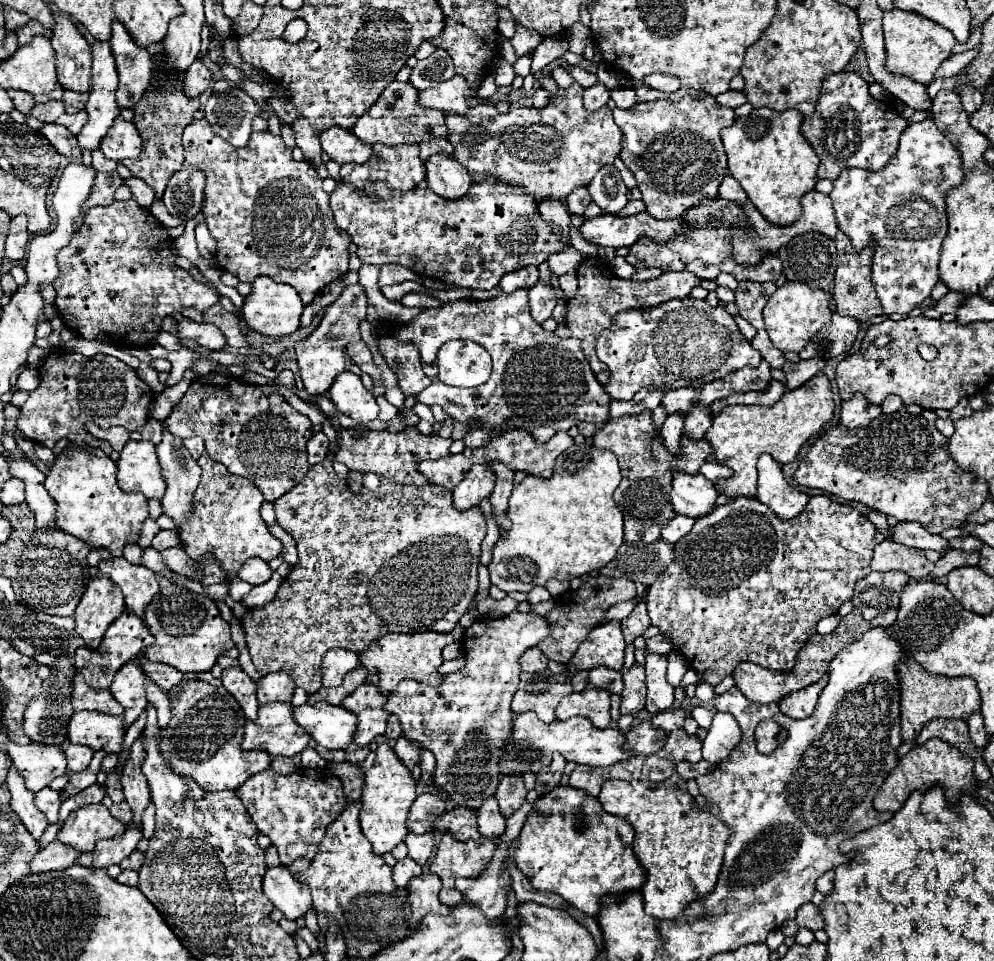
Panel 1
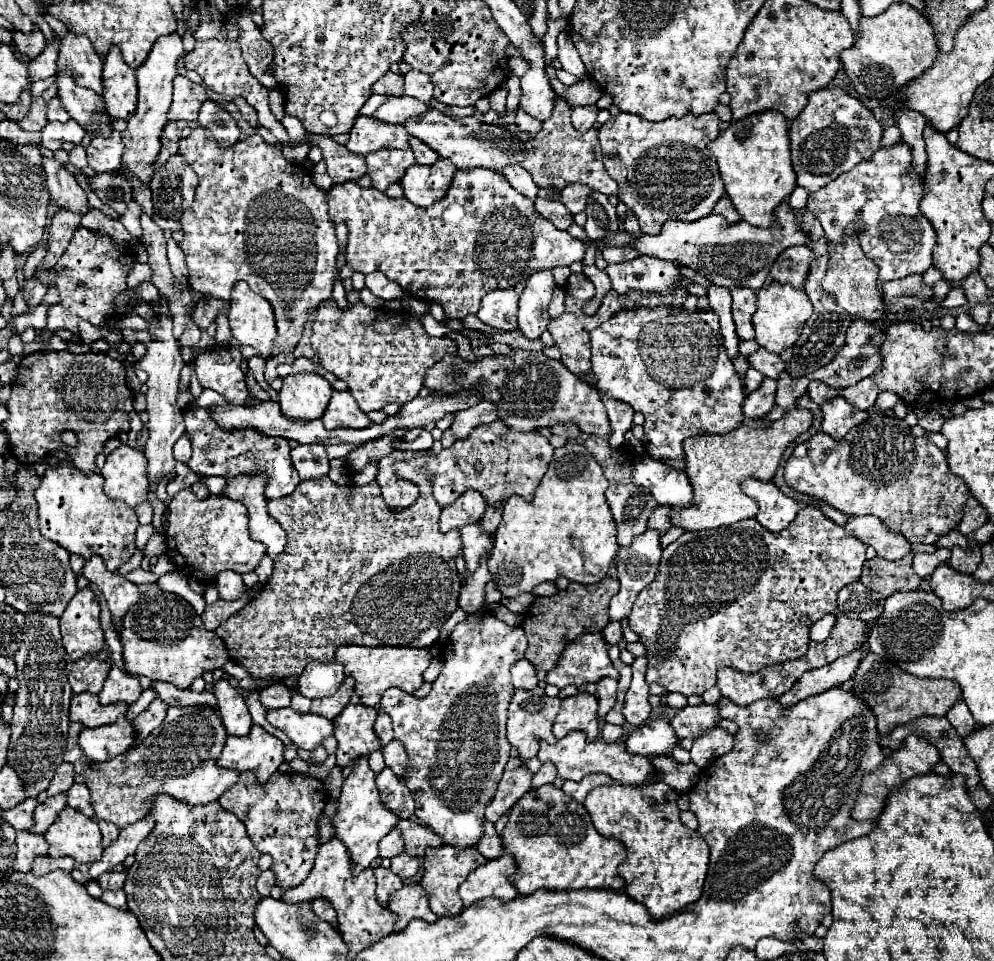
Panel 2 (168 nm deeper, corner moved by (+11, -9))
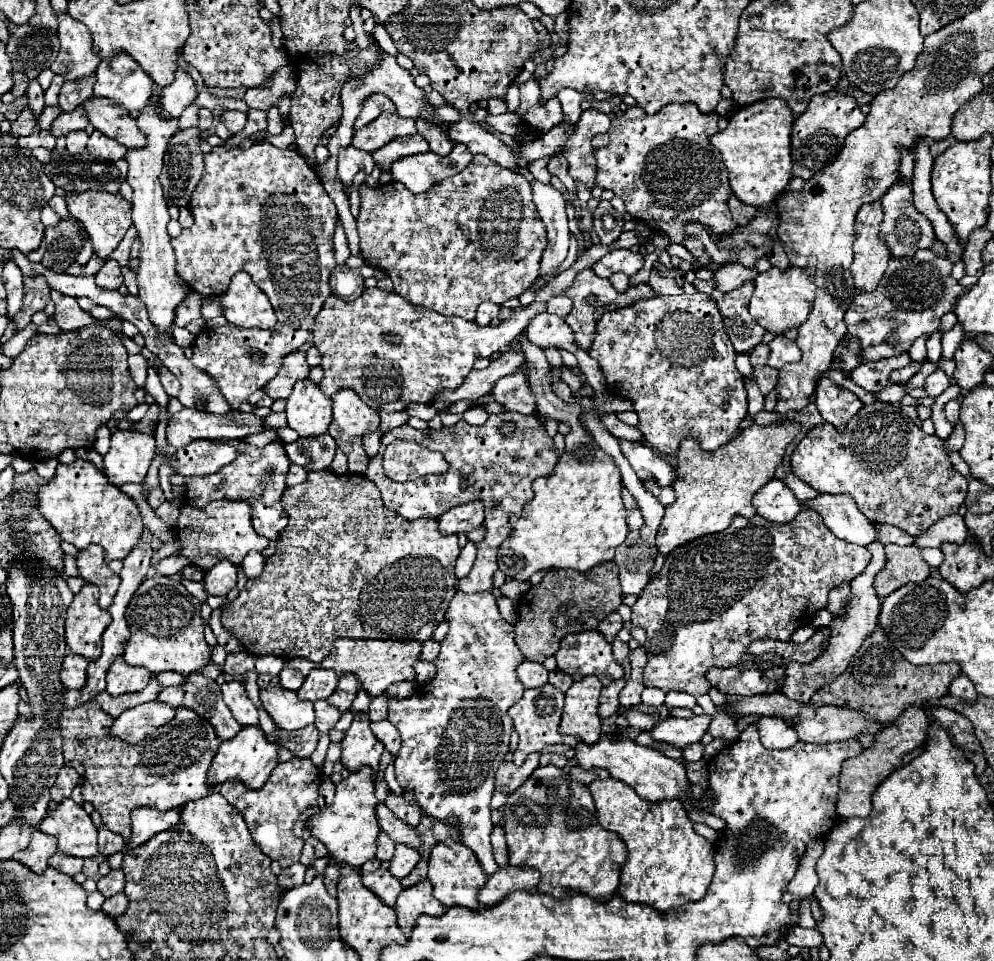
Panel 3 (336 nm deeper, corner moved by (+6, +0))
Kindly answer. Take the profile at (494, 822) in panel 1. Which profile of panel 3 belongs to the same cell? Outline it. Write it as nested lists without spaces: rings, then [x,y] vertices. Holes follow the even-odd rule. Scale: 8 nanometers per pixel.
[[[495,826],[491,832],[491,846],[497,864],[507,864],[507,844],[505,844],[505,830],[501,826]]]

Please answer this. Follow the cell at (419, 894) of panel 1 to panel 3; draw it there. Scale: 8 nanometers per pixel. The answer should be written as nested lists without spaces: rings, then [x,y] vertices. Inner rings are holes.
[[[425,878],[399,894],[395,910],[401,930],[405,932],[405,936],[411,936],[413,924],[419,914],[441,916],[445,912],[445,906],[441,906],[439,900],[433,896],[433,884],[429,878]]]

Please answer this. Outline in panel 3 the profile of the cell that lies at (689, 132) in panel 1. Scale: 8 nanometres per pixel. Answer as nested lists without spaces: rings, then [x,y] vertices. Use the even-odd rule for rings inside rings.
[[[669,104],[661,108],[657,114],[647,114],[641,106],[627,108],[621,116],[611,120],[609,128],[609,144],[605,148],[595,150],[597,158],[597,184],[601,188],[613,190],[623,202],[627,212],[635,220],[643,220],[653,232],[667,234],[671,242],[683,244],[697,260],[699,264],[707,266],[711,260],[705,256],[703,244],[685,244],[685,232],[683,224],[685,220],[697,220],[709,228],[709,232],[731,232],[737,224],[729,216],[725,200],[731,194],[729,188],[729,176],[727,168],[721,160],[721,154],[717,148],[711,146],[709,138],[719,130],[717,126],[719,116],[715,112],[703,114],[695,104]]]

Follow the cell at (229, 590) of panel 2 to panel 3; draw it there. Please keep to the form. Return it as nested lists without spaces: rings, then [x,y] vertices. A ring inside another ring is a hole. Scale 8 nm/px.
[[[219,562],[205,574],[205,588],[213,596],[225,598],[237,586],[237,572],[239,566],[229,562]]]

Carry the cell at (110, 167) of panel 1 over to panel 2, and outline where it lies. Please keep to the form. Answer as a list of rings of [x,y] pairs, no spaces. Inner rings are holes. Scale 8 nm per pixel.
[[[76,145],[70,151],[70,163],[76,165],[76,167],[86,167],[88,165],[88,161],[86,161],[86,149],[82,145]]]

